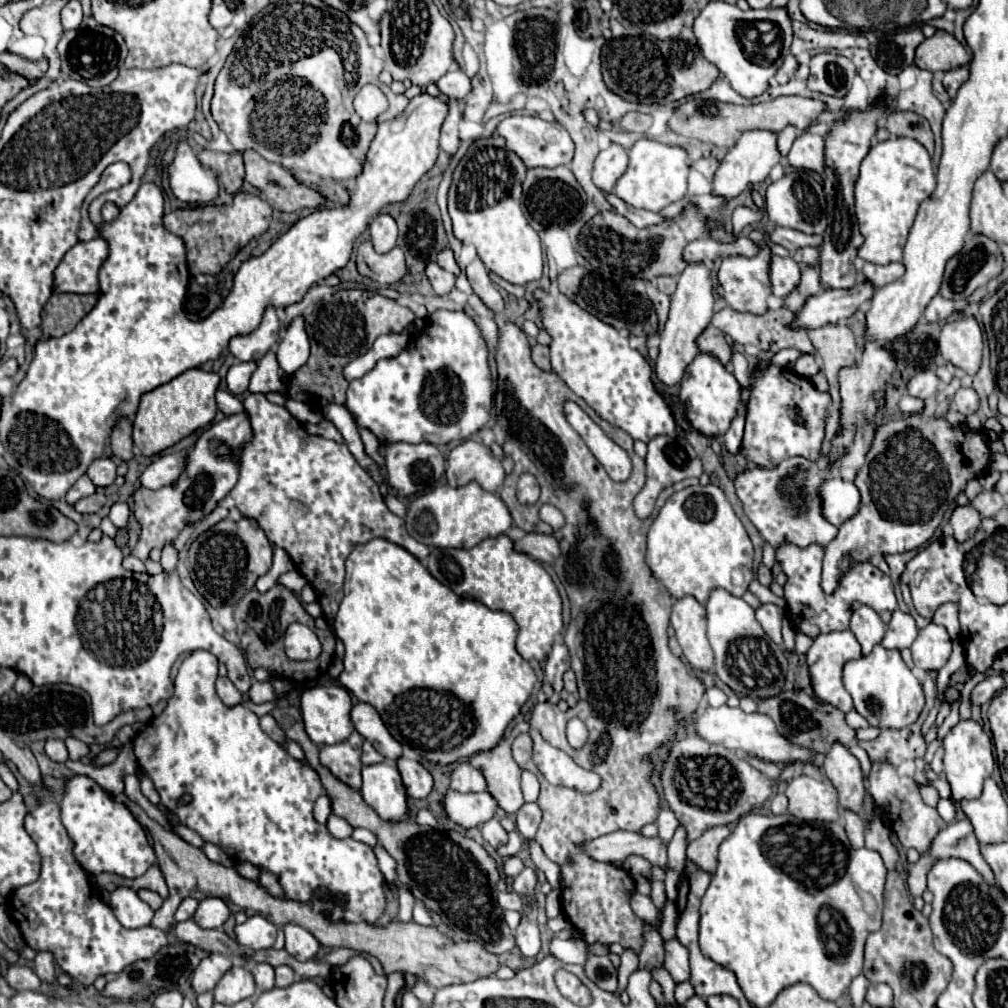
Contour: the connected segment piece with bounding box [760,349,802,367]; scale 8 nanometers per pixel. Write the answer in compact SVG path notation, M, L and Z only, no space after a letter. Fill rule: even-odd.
M782 349L782 351L778 351L770 361L760 363L760 365L778 365L778 367L786 367L788 363L792 363L792 355L794 355L794 357L800 357L802 353L796 351L796 349Z

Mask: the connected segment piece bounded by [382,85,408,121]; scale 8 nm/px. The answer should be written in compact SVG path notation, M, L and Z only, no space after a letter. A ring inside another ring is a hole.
M382 85L382 91L384 91L384 95L386 95L388 101L390 101L390 109L388 109L386 113L382 113L382 121L386 121L386 119L394 119L396 115L400 115L400 113L406 109L408 99L406 99L404 95L394 95L394 93L390 91L388 85Z

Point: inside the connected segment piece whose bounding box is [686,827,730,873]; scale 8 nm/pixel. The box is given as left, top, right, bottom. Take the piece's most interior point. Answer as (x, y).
(703, 851)

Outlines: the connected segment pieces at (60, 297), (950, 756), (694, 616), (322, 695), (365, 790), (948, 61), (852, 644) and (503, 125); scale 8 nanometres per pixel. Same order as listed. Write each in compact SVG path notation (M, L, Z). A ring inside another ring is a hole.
M54 293L42 311L42 337L60 337L76 327L96 305L96 295Z
M960 721L950 729L950 733L944 737L944 773L952 789L952 801L970 801L974 797L980 797L982 785L986 777L994 771L994 755L992 755L992 741L984 733L982 725L976 721Z
M682 597L674 603L670 621L676 629L676 637L684 651L686 661L694 669L710 673L714 663L714 653L706 639L704 607L694 597Z
M336 683L306 689L302 693L300 709L306 733L316 745L334 745L338 741L346 741L354 731L350 721L350 695Z
M376 763L362 769L362 799L384 821L404 821L408 813L408 797L394 763Z
M936 31L932 37L924 39L922 45L916 49L916 59L914 63L920 69L926 71L950 71L960 65L970 63L970 51L960 45L954 35L946 31Z
M848 629L846 631L832 631L832 633L824 633L824 635L816 637L812 647L808 649L808 655L806 655L814 695L824 703L834 705L842 713L848 713L854 707L852 697L842 683L842 667L844 667L846 661L852 661L852 659L858 659L858 657L860 657L860 643L856 641L854 633L848 631Z
M510 115L500 121L498 133L506 139L506 147L514 151L526 167L558 167L572 161L574 143L560 123L548 123L532 115Z

